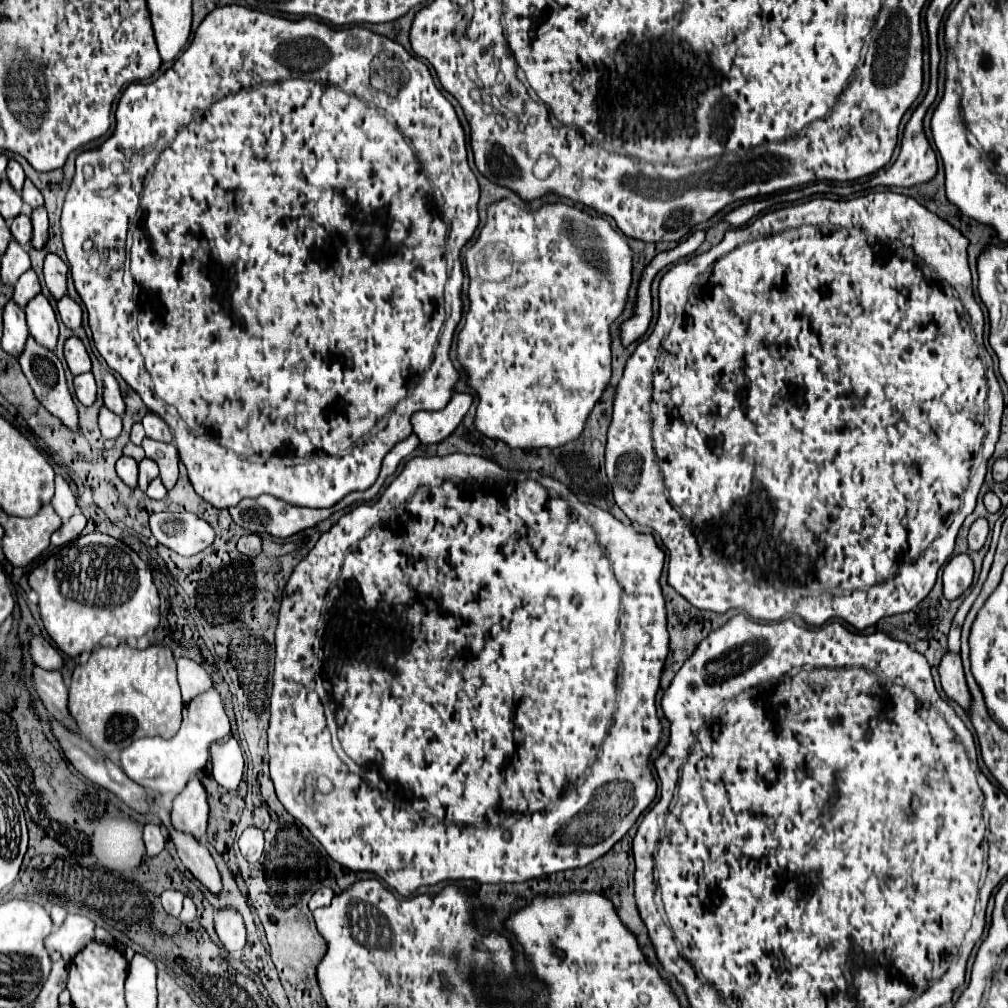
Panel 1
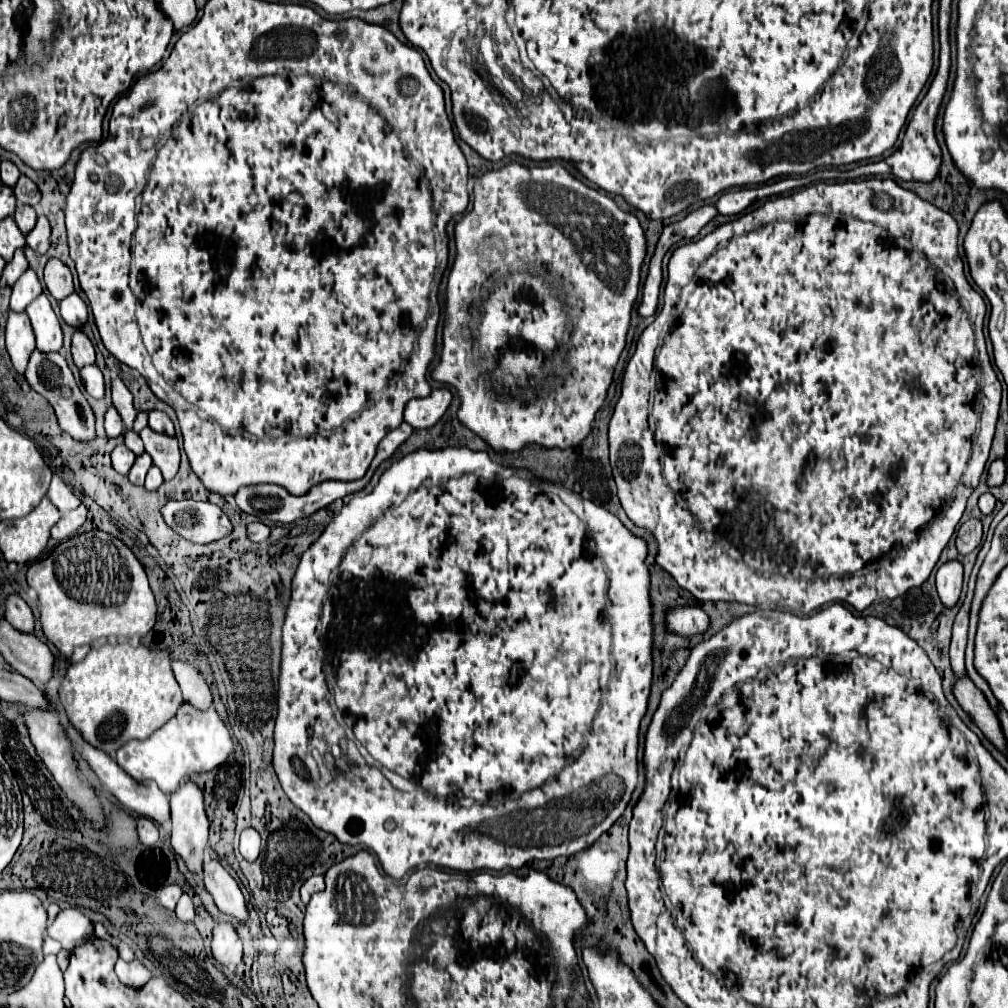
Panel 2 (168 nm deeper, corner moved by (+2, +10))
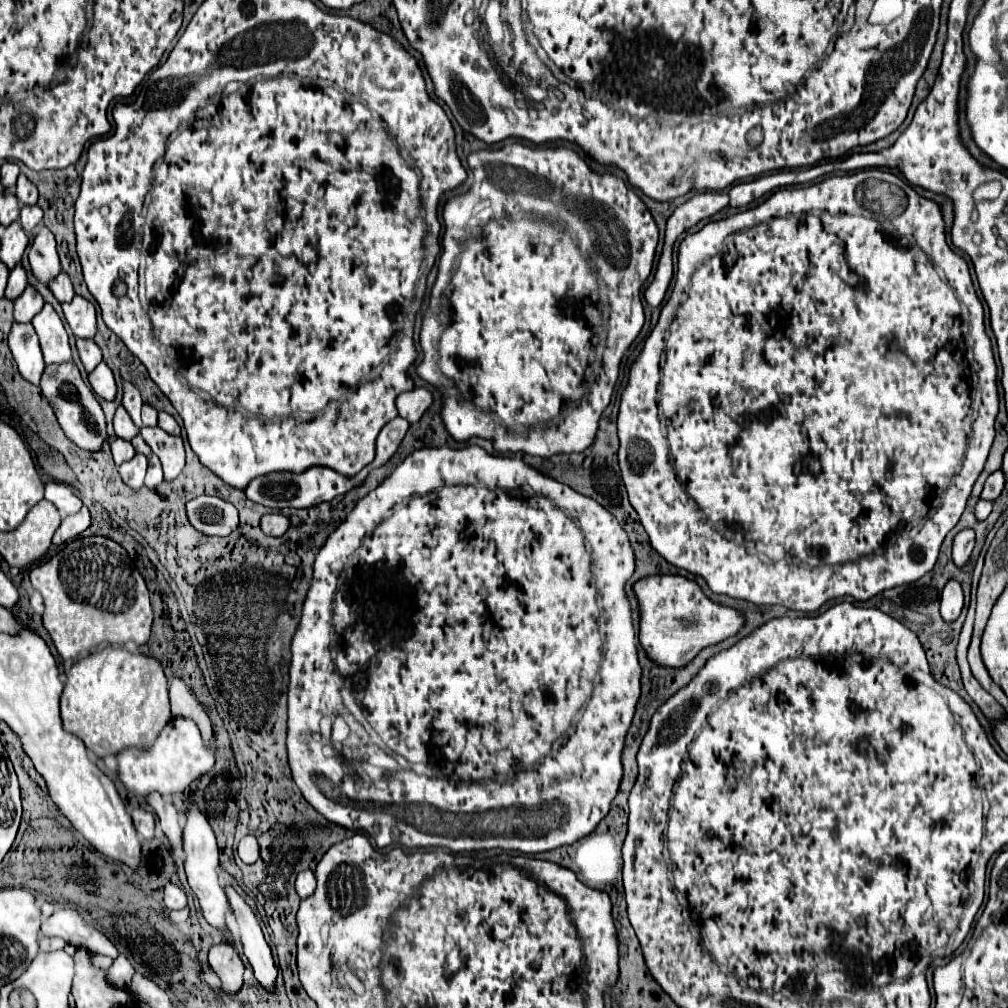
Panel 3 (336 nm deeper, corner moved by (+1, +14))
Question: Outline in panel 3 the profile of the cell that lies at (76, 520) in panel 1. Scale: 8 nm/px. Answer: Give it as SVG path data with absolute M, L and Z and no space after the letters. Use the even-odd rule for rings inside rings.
M83 505L79 513L69 515L69 517L65 517L65 519L61 521L59 529L57 529L55 535L53 535L53 543L55 543L55 545L61 545L61 543L67 543L67 541L77 539L77 537L89 527L89 523L91 523L89 509Z

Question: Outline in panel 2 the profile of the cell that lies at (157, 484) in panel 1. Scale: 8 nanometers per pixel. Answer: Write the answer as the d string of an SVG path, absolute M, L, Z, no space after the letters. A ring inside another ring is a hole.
M152 465L150 469L148 469L148 475L146 475L146 489L148 491L156 491L160 485L162 485L162 473L160 473L160 469L156 467L156 465Z

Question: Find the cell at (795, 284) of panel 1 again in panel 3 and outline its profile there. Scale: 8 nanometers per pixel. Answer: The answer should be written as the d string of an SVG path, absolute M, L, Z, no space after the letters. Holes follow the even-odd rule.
M865 169L853 175L843 177L829 177L821 183L809 185L809 187L795 187L795 189L779 189L775 191L767 201L761 205L737 213L733 217L707 223L701 231L687 235L679 245L679 269L675 275L675 285L671 291L669 301L663 305L659 323L651 331L649 339L645 341L643 351L635 359L635 363L629 369L629 383L621 395L619 405L619 419L617 419L617 433L619 433L619 467L621 477L629 495L629 501L633 509L637 511L641 525L645 527L651 547L667 559L671 565L685 569L697 577L703 577L705 583L713 593L725 593L735 599L745 599L755 605L783 605L787 609L797 611L817 611L825 601L851 595L857 601L867 601L885 589L893 589L905 583L913 583L921 579L925 573L929 573L937 561L939 547L945 539L945 535L957 525L965 503L971 495L971 487L977 481L979 473L985 467L991 443L995 439L995 417L999 407L999 391L997 391L997 365L993 359L993 350L990 338L987 337L984 326L984 311L979 297L975 295L975 287L971 283L967 261L957 255L947 245L947 233L945 233L945 221L941 215L941 209L935 201L921 197L911 185L907 185L903 179L889 171L881 169ZM869 181L869 197L873 197L873 211L869 211L861 199L855 197L855 191L861 191L861 185ZM665 319L671 319L667 331L665 331ZM981 319L981 321L979 321ZM751 355L751 363L749 363ZM661 385L661 387L659 387ZM657 389L661 389L657 397ZM673 459L673 463L671 463ZM789 559L789 561L787 561Z

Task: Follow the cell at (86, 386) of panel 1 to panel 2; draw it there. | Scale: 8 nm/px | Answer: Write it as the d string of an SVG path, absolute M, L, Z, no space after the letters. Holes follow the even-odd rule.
M88 365L84 369L80 369L80 377L84 381L84 387L86 391L96 397L96 399L102 399L104 397L104 375L102 371L96 367L96 365Z

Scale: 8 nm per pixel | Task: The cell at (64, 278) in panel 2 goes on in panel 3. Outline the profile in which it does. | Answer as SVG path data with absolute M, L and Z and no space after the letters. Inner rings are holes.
M61 271L53 281L49 281L49 289L53 291L53 295L57 297L59 303L65 303L65 301L71 301L75 291L73 291L73 285L71 285L71 279L65 271Z

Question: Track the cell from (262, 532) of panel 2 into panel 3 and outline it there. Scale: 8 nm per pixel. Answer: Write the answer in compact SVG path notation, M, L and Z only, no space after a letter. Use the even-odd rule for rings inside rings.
M271 513L271 515L263 515L261 517L261 529L265 535L283 535L289 529L289 519L281 513Z

